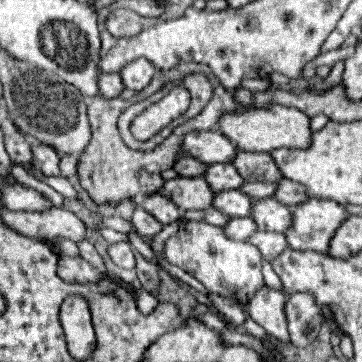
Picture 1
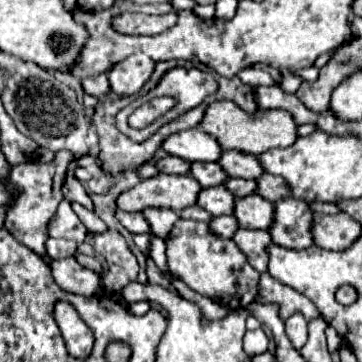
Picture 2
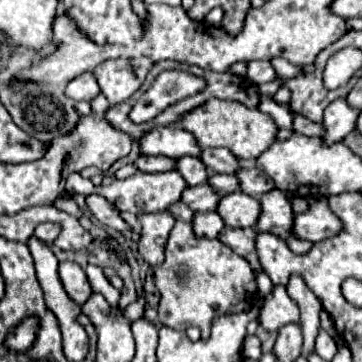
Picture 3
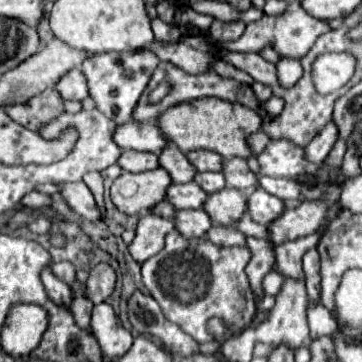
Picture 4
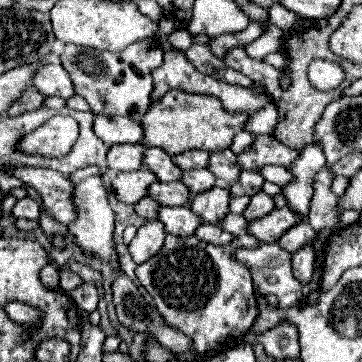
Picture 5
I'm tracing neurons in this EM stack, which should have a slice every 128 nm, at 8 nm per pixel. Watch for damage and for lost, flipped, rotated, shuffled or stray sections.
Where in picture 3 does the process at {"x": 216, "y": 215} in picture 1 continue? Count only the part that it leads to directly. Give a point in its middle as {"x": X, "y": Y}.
{"x": 180, "y": 211}

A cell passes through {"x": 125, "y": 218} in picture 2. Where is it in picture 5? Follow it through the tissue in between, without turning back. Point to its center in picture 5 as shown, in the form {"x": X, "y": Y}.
{"x": 57, "y": 191}

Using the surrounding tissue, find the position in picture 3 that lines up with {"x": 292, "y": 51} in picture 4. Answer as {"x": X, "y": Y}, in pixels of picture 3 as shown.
{"x": 292, "y": 51}

